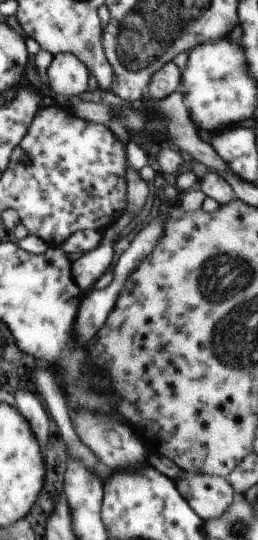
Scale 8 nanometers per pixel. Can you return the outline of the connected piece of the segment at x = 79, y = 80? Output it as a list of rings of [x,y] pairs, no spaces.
[[[58,53],[47,68],[51,91],[55,96],[64,95],[64,100],[76,99],[76,95],[88,89],[88,69],[74,54]]]

